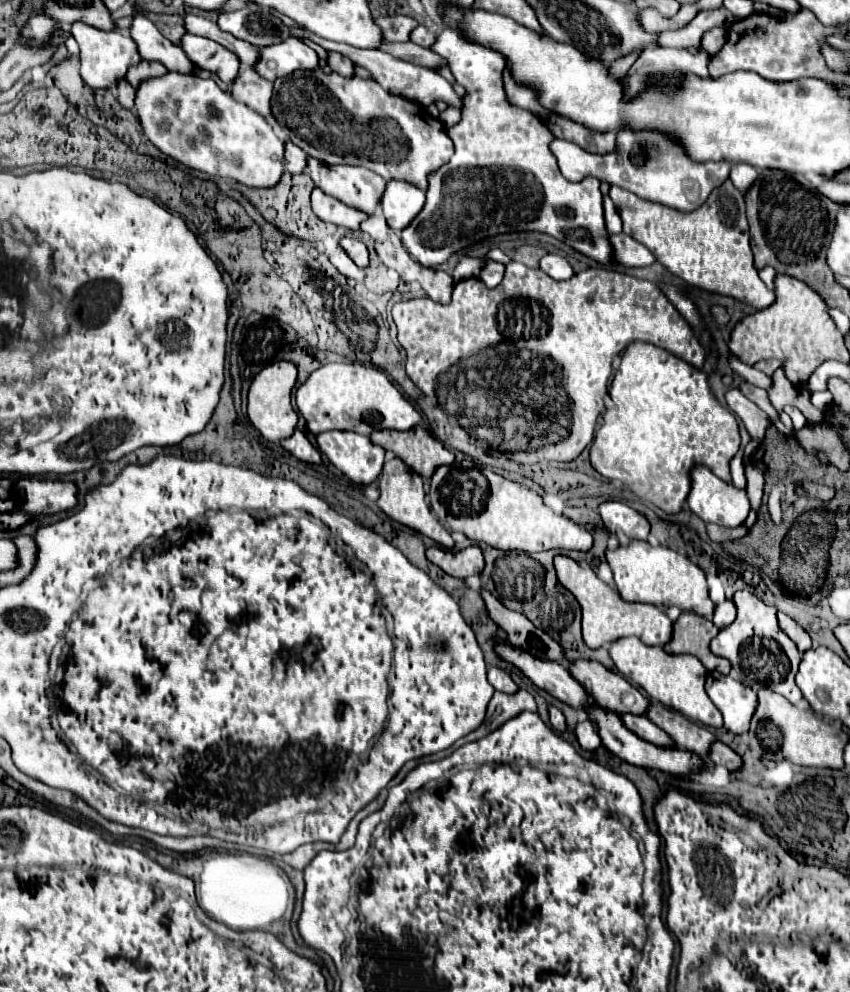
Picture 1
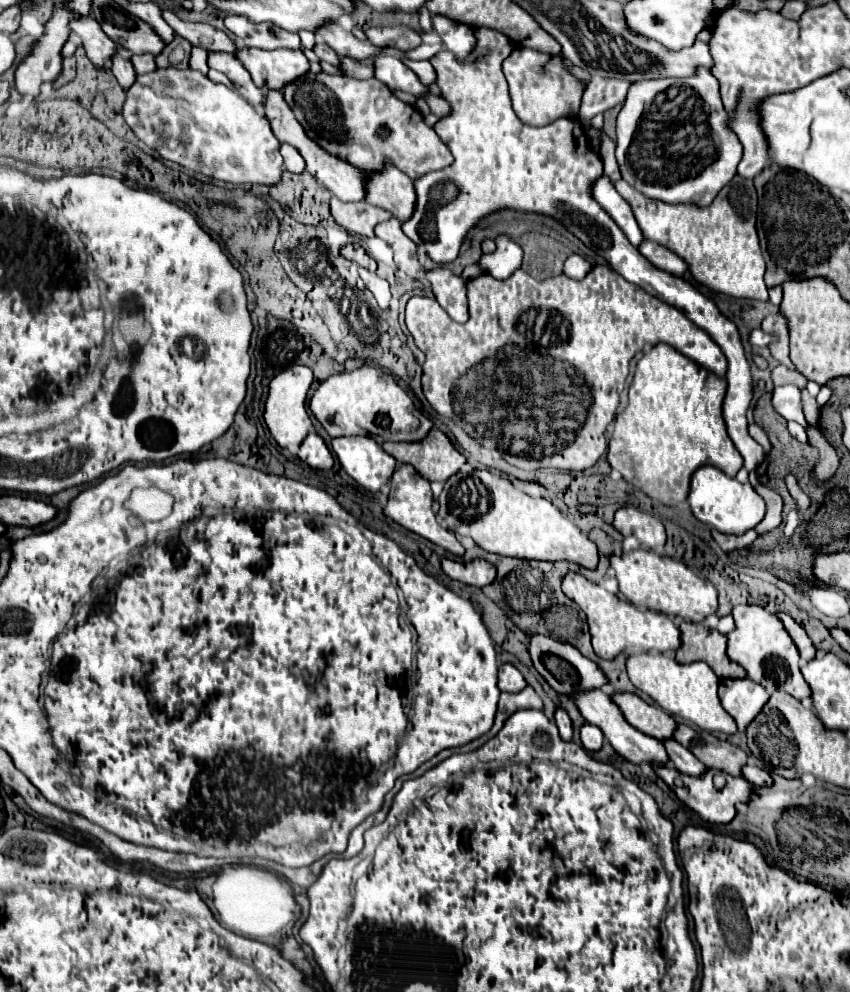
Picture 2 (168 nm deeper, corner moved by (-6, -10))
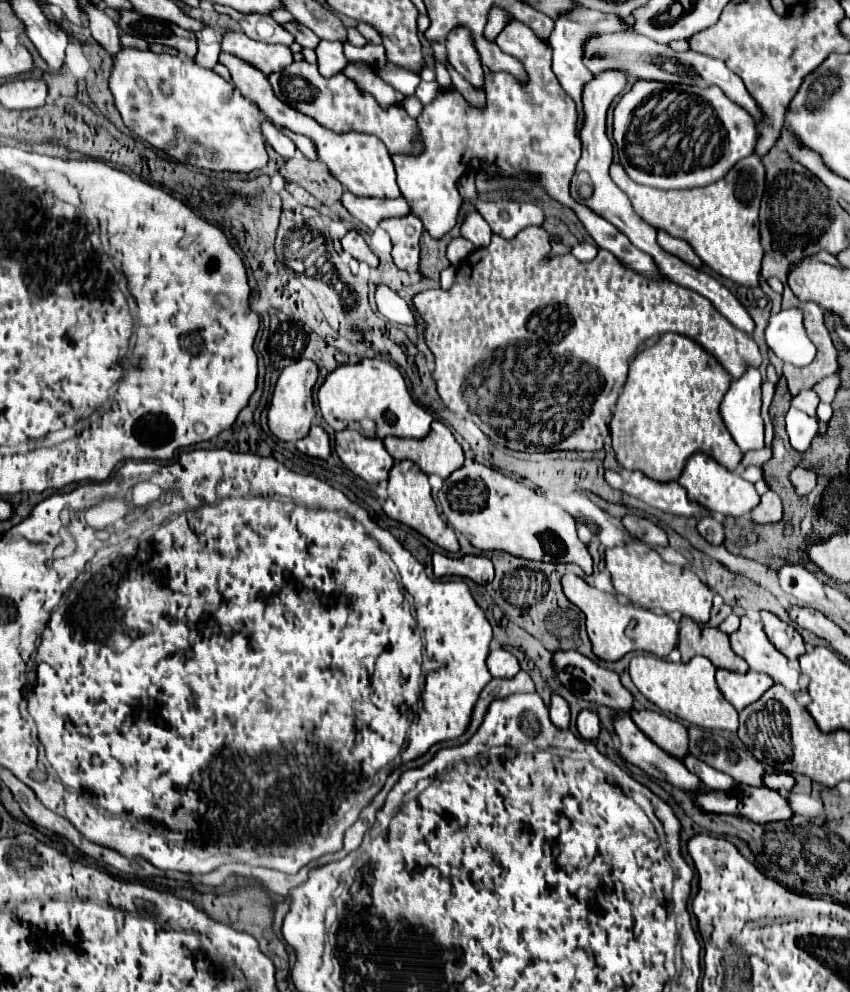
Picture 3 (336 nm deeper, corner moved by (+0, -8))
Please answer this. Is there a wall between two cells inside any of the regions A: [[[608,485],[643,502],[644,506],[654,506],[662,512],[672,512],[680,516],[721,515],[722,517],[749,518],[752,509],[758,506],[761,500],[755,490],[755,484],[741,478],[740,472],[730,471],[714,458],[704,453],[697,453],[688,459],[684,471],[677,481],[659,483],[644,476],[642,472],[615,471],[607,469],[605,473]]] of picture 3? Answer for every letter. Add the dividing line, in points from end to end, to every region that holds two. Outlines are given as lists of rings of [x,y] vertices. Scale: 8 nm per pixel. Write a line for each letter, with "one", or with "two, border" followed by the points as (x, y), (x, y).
A: two, border (677, 481), (685, 490), (686, 496), (690, 500), (695, 501), (712, 513)

